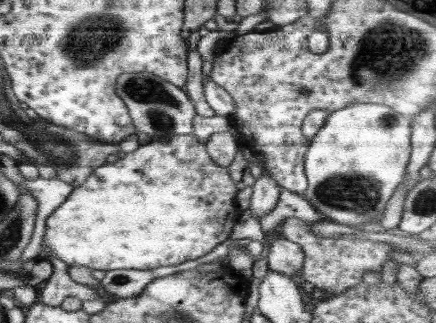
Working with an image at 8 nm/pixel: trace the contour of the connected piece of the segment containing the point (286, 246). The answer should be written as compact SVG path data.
M279 231L269 234L270 244L265 255L268 268L299 281L298 274L302 270L305 255L300 245L286 239Z

